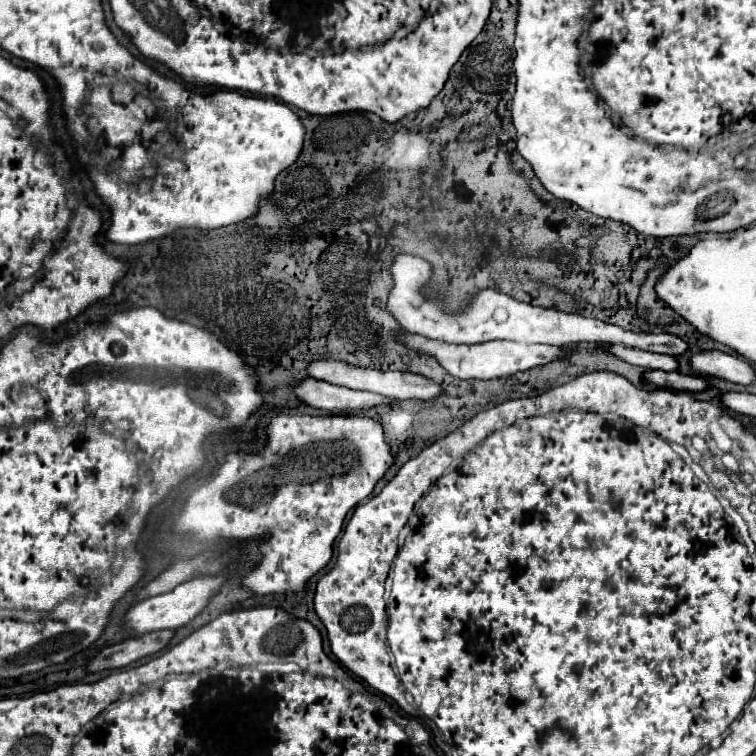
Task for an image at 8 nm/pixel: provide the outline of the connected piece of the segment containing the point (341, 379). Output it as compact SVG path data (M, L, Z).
M317 359L309 365L309 375L333 385L343 385L349 389L363 389L363 391L373 391L397 401L405 401L405 399L417 399L417 401L431 401L437 399L439 395L443 395L443 387L437 385L431 379L425 379L423 375L415 375L415 373L399 373L399 371L375 371L375 369L361 369L361 367L353 367L341 361L333 361L333 359Z

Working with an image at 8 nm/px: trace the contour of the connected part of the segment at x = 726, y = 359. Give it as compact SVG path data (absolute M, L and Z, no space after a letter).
M699 351L689 359L689 363L693 373L697 375L711 375L741 385L749 385L755 379L755 371L751 365L721 351Z

